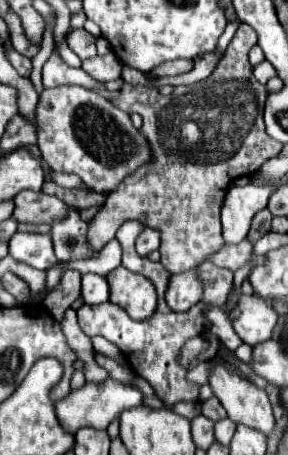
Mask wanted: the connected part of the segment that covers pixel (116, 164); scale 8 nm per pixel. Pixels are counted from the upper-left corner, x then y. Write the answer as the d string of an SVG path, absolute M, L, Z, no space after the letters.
M61 85L39 95L35 109L37 147L45 163L63 173L77 173L95 193L111 193L139 167L151 163L151 147L133 127L129 113L117 109L111 101L79 85Z

